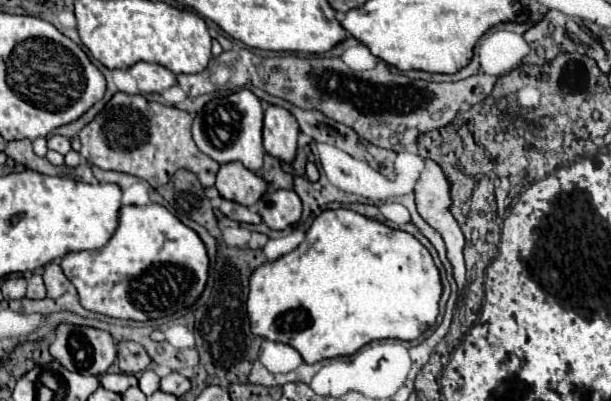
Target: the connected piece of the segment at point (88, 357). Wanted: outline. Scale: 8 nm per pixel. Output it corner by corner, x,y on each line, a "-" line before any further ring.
61,323
55,329
55,341
49,347
51,355
69,371
77,371
81,375
103,375
109,365
117,357
117,349
113,345
113,337
107,331
93,329
93,327
79,327
71,323

